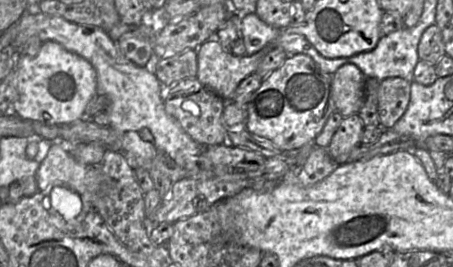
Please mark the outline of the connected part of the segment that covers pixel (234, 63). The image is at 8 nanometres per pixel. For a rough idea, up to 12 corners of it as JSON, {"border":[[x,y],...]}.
{"border":[[216,38],[197,49],[196,78],[226,102],[276,44],[235,56]]}

